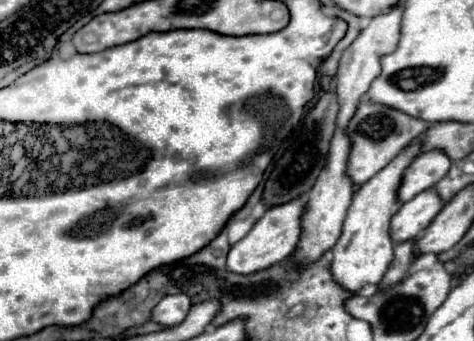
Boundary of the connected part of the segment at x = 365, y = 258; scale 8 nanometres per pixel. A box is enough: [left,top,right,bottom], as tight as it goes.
[331,142,419,294]

